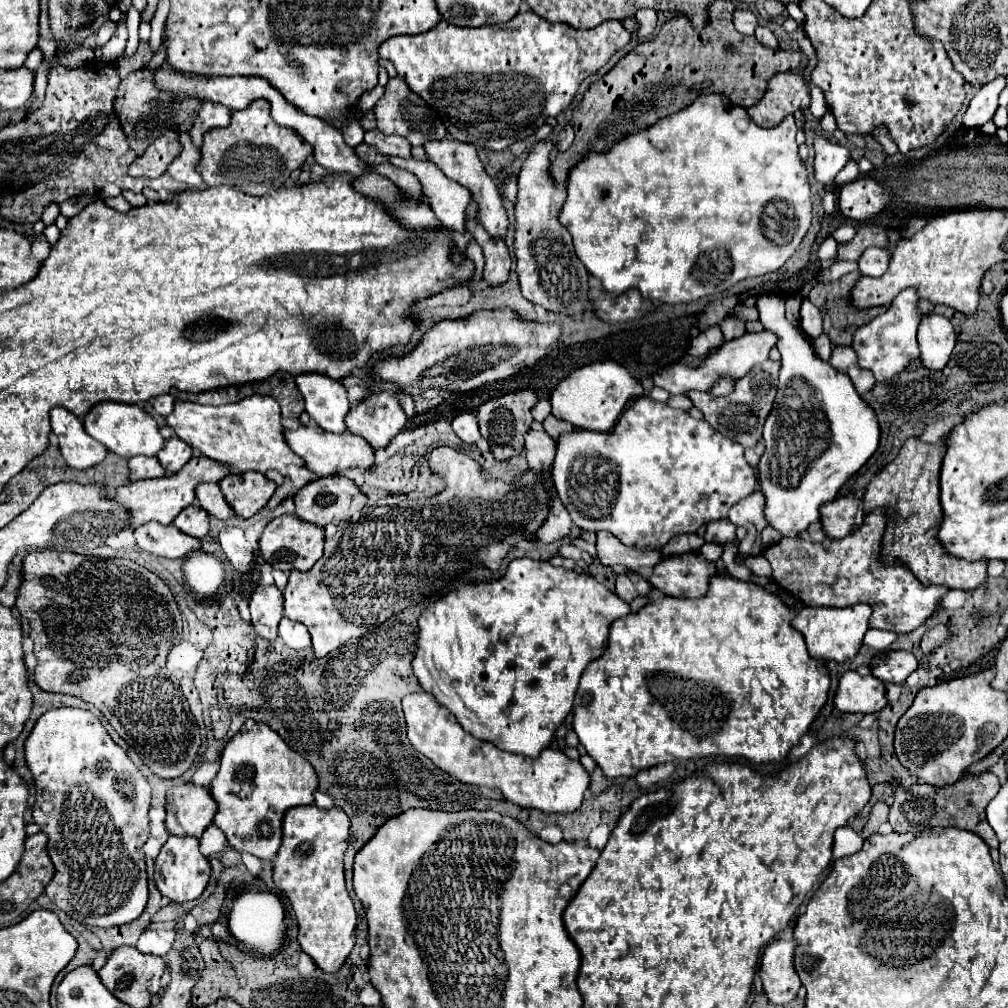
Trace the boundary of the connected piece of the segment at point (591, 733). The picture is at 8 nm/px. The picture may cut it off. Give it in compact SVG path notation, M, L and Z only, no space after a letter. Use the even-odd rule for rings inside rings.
M713 576L711 588L707 596L687 600L687 598L661 598L659 602L649 602L635 614L627 614L613 622L607 650L601 658L593 660L579 682L579 690L575 694L573 706L573 728L579 736L579 742L585 746L587 754L597 762L607 778L631 778L641 770L651 766L673 762L673 760L689 760L693 756L743 756L753 762L779 762L787 756L787 752L799 742L799 738L809 730L817 712L827 700L829 692L829 670L825 670L825 662L809 656L803 636L791 626L795 612L787 608L779 596L765 592L761 586L753 582L741 582L731 576Z

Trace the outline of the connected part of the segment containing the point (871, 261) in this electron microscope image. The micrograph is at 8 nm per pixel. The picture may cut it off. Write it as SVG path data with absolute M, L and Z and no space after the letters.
M867 248L859 260L859 270L863 276L881 276L891 260L889 248Z

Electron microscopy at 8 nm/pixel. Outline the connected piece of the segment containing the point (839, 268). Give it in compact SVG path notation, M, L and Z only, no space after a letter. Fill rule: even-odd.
M835 262L829 270L825 270L825 272L821 274L821 282L837 280L837 278L841 278L843 274L847 274L847 272L851 272L851 270L857 270L857 264L853 264L853 262Z

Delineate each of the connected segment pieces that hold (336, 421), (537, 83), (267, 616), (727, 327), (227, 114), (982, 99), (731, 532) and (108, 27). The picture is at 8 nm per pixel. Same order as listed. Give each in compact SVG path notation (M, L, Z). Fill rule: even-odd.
M301 374L295 378L311 420L329 432L345 432L345 414L349 412L347 390L341 382L325 374Z
M529 10L519 12L507 24L479 28L459 28L441 20L429 32L415 36L395 36L385 40L379 48L379 56L391 60L397 68L397 74L405 78L409 88L419 94L431 108L435 108L447 132L455 140L469 142L473 146L483 146L489 150L505 150L517 140L527 140L535 132L535 128L541 126L541 96L545 100L545 116L561 114L575 98L581 80L603 68L617 50L629 44L629 40L631 32L625 30L623 24L617 20L603 22L591 30L575 30L567 24L551 24ZM499 102L505 104L503 110L495 110Z
M257 586L249 600L251 622L265 640L277 638L277 626L283 618L283 594L277 586Z
M723 320L720 323L721 330L723 330L723 342L729 342L733 338L739 338L745 334L745 322L743 320Z
M203 102L201 108L199 108L199 116L191 128L191 138L193 138L193 144L201 146L203 142L203 134L209 130L209 128L225 128L229 126L229 120L231 120L231 108L225 108L223 104L213 104L213 102Z
M997 76L993 82L981 86L981 90L973 96L969 102L969 108L963 116L963 126L965 128L981 128L985 122L989 122L997 110L997 98L1001 90L1005 88L1005 76Z
M715 520L707 524L705 542L715 544L733 544L735 542L735 524L731 520Z
M121 18L119 22L109 22L109 24L105 24L105 28L99 28L99 32L97 32L97 38L95 38L95 42L97 42L97 48L109 42L111 34L115 32L115 28L117 28L121 22L123 22L123 18Z

